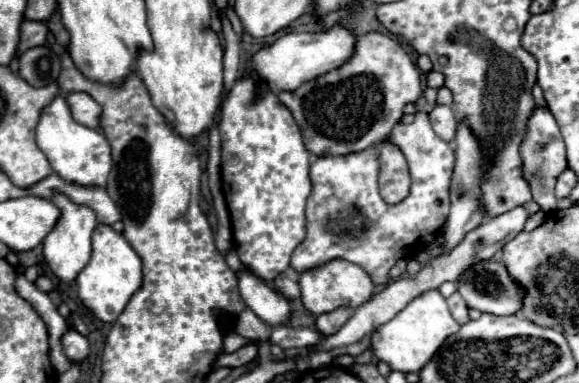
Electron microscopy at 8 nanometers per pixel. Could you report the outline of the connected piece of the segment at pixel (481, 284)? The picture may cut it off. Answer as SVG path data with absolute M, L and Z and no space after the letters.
M500 261L472 265L460 277L458 293L468 307L494 315L518 313L524 299L524 289L508 277L508 271Z

